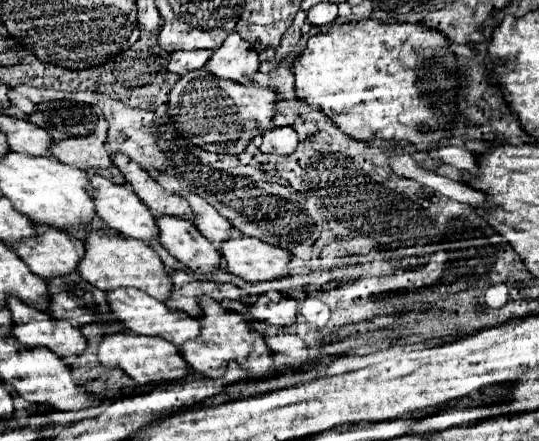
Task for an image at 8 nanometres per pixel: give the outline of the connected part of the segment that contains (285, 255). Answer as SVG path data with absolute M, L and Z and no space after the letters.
M240 236L220 244L226 270L248 280L278 280L288 276L288 264L292 260L290 250L270 246L258 238Z

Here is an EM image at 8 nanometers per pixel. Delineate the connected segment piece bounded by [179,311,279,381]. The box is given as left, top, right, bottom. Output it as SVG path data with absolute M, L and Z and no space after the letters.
M234 311L223 312L215 316L214 321L213 317L207 317L207 321L201 325L198 338L185 342L179 350L194 371L213 380L224 376L227 364L231 360L255 376L264 375L258 377L260 381L279 377L274 370L270 370L275 354L269 350L264 337L255 331L240 313Z

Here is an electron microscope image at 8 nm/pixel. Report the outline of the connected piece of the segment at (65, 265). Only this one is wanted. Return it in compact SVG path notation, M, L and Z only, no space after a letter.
M38 226L38 238L30 238L22 242L22 246L12 248L26 266L44 280L74 272L86 252L82 240L46 226Z

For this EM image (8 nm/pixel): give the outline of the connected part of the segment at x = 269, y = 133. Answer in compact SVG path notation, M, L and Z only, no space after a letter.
M276 126L272 130L266 130L262 134L262 152L272 152L272 154L290 154L298 146L298 134L292 126Z

